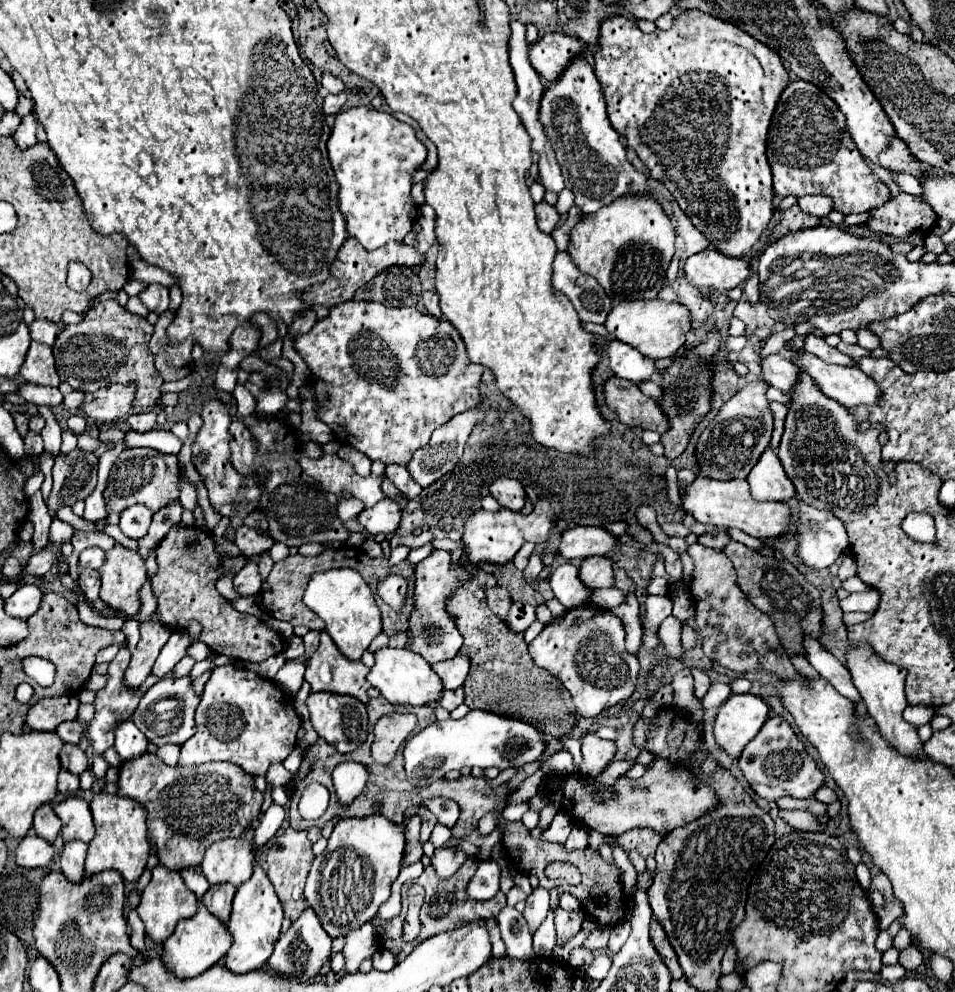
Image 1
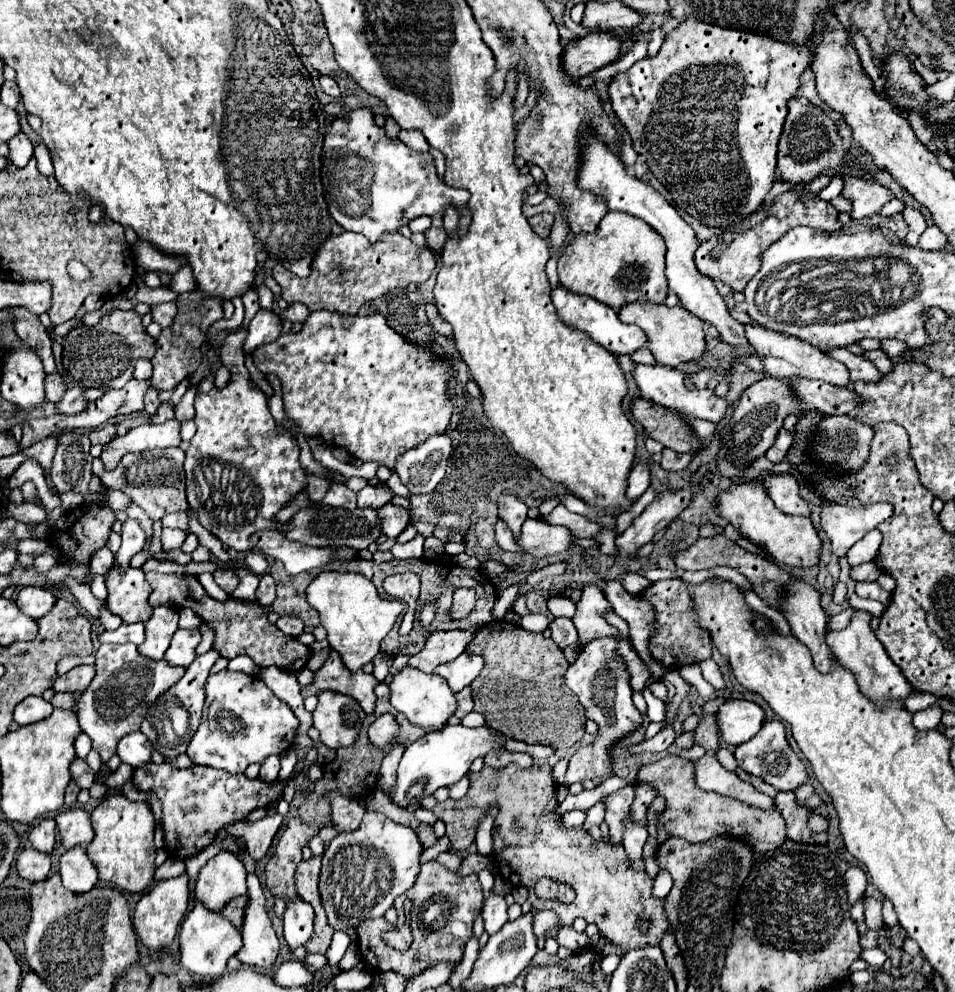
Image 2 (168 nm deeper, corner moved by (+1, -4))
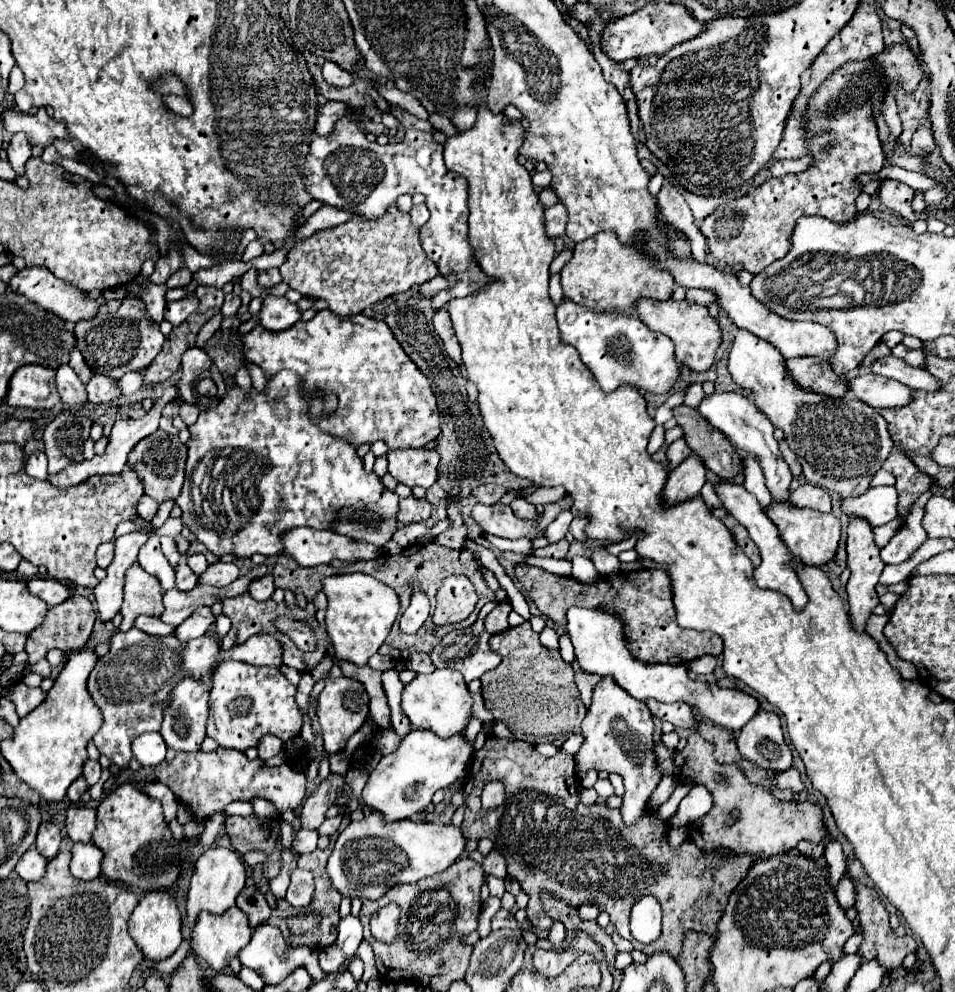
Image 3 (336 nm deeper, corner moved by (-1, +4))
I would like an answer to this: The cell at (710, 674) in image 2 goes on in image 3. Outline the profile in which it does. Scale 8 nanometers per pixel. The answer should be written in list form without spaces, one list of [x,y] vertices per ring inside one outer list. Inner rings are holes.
[[[701,656],[689,664],[689,670],[695,674],[711,674],[715,670],[717,658],[715,656]]]

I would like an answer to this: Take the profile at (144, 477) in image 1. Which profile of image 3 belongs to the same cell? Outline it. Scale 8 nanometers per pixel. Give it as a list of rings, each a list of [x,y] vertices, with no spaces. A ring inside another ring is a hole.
[[[157,430],[135,444],[135,448],[129,454],[129,466],[141,476],[145,484],[145,494],[161,504],[167,498],[179,496],[185,476],[185,458],[187,458],[187,446],[177,436]]]

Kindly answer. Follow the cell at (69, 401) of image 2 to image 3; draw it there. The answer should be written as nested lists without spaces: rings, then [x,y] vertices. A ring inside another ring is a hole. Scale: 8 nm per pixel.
[[[93,374],[91,382],[87,384],[87,394],[89,394],[91,404],[105,404],[119,398],[121,390],[119,390],[117,380],[101,376],[101,374]]]

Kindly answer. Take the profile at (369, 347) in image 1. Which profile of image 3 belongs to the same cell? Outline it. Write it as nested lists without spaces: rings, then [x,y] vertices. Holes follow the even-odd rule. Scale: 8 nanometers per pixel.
[[[321,310],[313,320],[299,320],[283,332],[271,332],[257,324],[241,340],[243,360],[259,366],[265,376],[289,368],[307,376],[307,390],[327,388],[339,396],[339,408],[333,416],[321,414],[319,400],[311,402],[311,416],[325,432],[337,434],[355,446],[383,440],[389,450],[423,448],[441,434],[437,400],[431,394],[429,380],[399,348],[387,324],[375,318],[363,314],[335,316],[331,310]]]

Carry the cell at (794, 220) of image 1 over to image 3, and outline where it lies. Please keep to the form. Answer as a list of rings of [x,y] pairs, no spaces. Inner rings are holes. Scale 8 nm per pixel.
[[[907,44],[887,46],[871,60],[847,62],[835,70],[813,92],[803,114],[807,132],[811,134],[809,156],[813,164],[799,174],[769,178],[753,192],[721,204],[709,214],[701,224],[701,232],[707,238],[711,254],[727,266],[739,262],[755,276],[791,250],[791,234],[801,216],[817,214],[833,222],[851,220],[857,214],[855,198],[861,194],[857,178],[861,174],[877,174],[885,164],[877,122],[873,118],[875,106],[895,88],[913,94],[923,76],[919,48]]]

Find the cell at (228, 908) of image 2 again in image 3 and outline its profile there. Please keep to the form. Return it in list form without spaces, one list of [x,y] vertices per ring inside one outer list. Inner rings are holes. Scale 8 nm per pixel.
[[[245,886],[237,896],[237,906],[249,916],[251,928],[265,924],[271,916],[271,908],[263,896],[263,892],[255,886]]]

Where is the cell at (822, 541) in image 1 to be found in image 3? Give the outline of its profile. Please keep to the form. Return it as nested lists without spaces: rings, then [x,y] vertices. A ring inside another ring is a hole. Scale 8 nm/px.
[[[893,486],[869,488],[865,494],[845,500],[841,510],[847,516],[863,516],[873,528],[897,518],[897,492]]]

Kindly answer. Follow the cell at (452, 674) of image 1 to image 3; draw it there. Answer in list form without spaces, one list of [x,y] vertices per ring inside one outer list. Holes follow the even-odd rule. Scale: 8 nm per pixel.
[[[477,620],[469,628],[447,632],[431,652],[431,660],[435,668],[459,670],[465,682],[471,682],[501,664],[501,656],[489,648],[489,638],[483,620]]]

